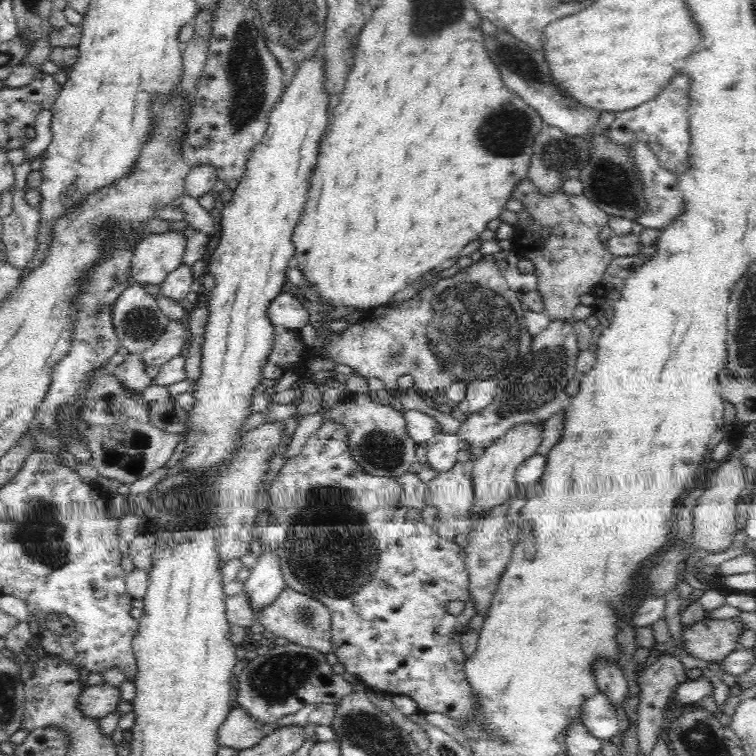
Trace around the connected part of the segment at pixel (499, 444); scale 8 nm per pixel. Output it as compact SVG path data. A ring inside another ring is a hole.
M543 421L538 424L524 422L512 426L504 436L495 440L484 454L475 462L472 470L472 487L474 488L474 500L472 505L472 522L479 520L479 513L486 513L491 509L506 503L515 492L515 473L520 464L529 456L538 452L543 439Z

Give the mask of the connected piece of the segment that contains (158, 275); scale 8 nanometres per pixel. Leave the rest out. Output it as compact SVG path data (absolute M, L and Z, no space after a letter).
M170 229L142 238L132 255L132 279L141 286L162 284L170 272L181 266L186 243L182 230Z

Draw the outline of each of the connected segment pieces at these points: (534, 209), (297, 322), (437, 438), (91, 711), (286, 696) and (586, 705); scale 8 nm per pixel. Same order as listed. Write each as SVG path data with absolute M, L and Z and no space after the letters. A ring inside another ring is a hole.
M528 177L516 184L512 190L511 198L521 202L522 210L516 212L518 220L512 224L514 234L510 250L518 255L519 259L532 262L533 273L537 280L537 291L540 293L545 306L544 313L551 320L576 322L572 312L580 304L580 296L593 292L614 258L599 235L602 228L609 225L611 216L592 204L592 201L583 194L566 194L560 188L556 188L555 192L544 195L543 192L537 190Z
M284 290L282 294L279 294L269 304L267 313L274 327L299 329L310 324L307 309L290 291Z
M438 431L430 440L427 440L426 464L436 473L450 472L457 464L456 455L462 448L458 435Z
M102 681L84 688L79 696L79 709L90 718L101 719L116 710L121 699L119 686Z
M294 643L271 645L264 656L258 655L242 671L237 680L238 692L233 696L230 706L240 704L240 708L248 710L251 718L268 724L276 718L298 712L308 704L321 701L337 704L342 697L354 692L354 686L342 675L334 673L326 655L326 652Z
M601 690L580 704L580 718L589 733L601 741L616 739L620 732L616 707Z

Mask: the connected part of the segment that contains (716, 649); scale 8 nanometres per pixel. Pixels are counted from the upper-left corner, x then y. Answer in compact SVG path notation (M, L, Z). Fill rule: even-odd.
M736 620L696 622L696 630L688 630L688 636L684 634L686 650L696 658L720 663L737 646L736 640L741 632L736 626Z

